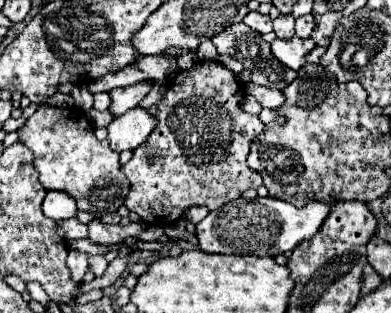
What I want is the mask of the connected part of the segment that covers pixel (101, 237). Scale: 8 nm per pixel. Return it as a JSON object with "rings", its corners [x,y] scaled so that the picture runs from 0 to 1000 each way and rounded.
{"rings":[[[240,696],[230,716],[225,716],[225,741],[230,741],[230,767],[235,773],[251,773],[251,780],[266,780],[266,786],[286,786],[297,773],[312,773],[322,767],[327,754],[343,754],[353,748],[363,728],[358,716],[332,716],[332,722],[281,722],[281,716],[266,716],[261,703]]]}

